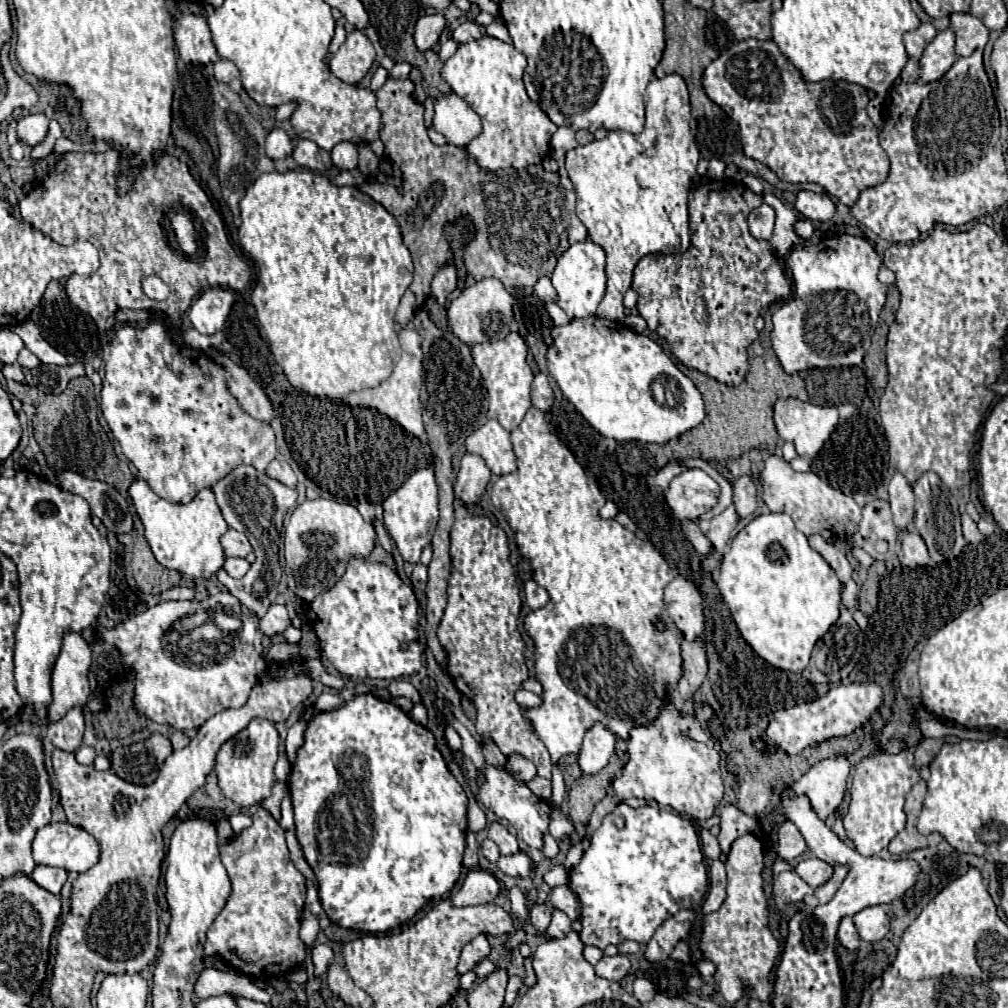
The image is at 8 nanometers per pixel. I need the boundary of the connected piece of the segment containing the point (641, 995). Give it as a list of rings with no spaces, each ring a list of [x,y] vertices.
[[[635,979],[635,983],[633,983],[633,995],[641,1003],[645,1003],[645,1001],[649,1001],[655,995],[655,989],[653,989],[651,981],[647,981],[647,979]]]

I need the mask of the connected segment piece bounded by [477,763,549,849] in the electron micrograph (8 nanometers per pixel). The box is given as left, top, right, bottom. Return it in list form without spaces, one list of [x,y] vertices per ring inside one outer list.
[[[485,763],[485,767],[477,771],[477,783],[479,783],[479,801],[489,811],[493,811],[499,819],[505,819],[515,829],[515,833],[521,841],[525,841],[529,847],[541,849],[543,847],[543,833],[547,831],[547,823],[549,823],[547,801],[533,795],[531,789],[525,783],[513,779],[513,775],[509,775],[507,769],[499,769],[489,763]]]

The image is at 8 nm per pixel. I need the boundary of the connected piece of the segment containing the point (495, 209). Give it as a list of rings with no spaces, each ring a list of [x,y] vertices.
[[[389,77],[385,85],[377,91],[377,109],[381,111],[381,131],[379,137],[385,145],[385,155],[389,149],[389,159],[403,171],[403,193],[388,183],[365,181],[359,185],[363,193],[373,197],[377,203],[381,203],[397,221],[403,233],[403,243],[411,251],[413,263],[415,263],[415,275],[413,283],[407,287],[405,295],[401,297],[399,309],[395,313],[395,321],[405,327],[413,315],[419,311],[417,307],[423,305],[423,299],[429,297],[431,293],[431,279],[437,273],[437,269],[451,257],[449,243],[445,237],[445,223],[453,221],[457,217],[467,217],[473,223],[475,235],[467,241],[465,245],[465,265],[467,273],[475,277],[475,281],[485,279],[485,277],[495,277],[499,279],[505,287],[533,287],[535,281],[541,275],[551,275],[553,273],[553,257],[561,257],[567,247],[573,243],[585,241],[587,239],[587,229],[585,225],[577,219],[575,215],[575,189],[571,183],[565,179],[565,185],[561,183],[559,173],[545,173],[545,179],[537,175],[535,169],[499,169],[495,173],[483,171],[477,165],[467,161],[467,155],[461,147],[455,145],[443,145],[437,147],[431,143],[427,137],[427,129],[423,125],[423,105],[413,99],[415,85],[413,81],[407,79],[393,79]]]

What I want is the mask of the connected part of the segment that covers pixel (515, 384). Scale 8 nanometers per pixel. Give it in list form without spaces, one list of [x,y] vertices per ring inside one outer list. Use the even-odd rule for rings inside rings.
[[[509,333],[505,339],[473,345],[471,353],[473,353],[473,361],[485,381],[485,389],[487,389],[487,401],[489,401],[487,419],[497,419],[501,423],[501,427],[505,427],[507,431],[517,429],[521,425],[521,419],[525,417],[527,409],[533,405],[531,403],[533,371],[529,369],[529,365],[525,361],[525,355],[527,355],[525,341],[521,339],[519,333]]]

